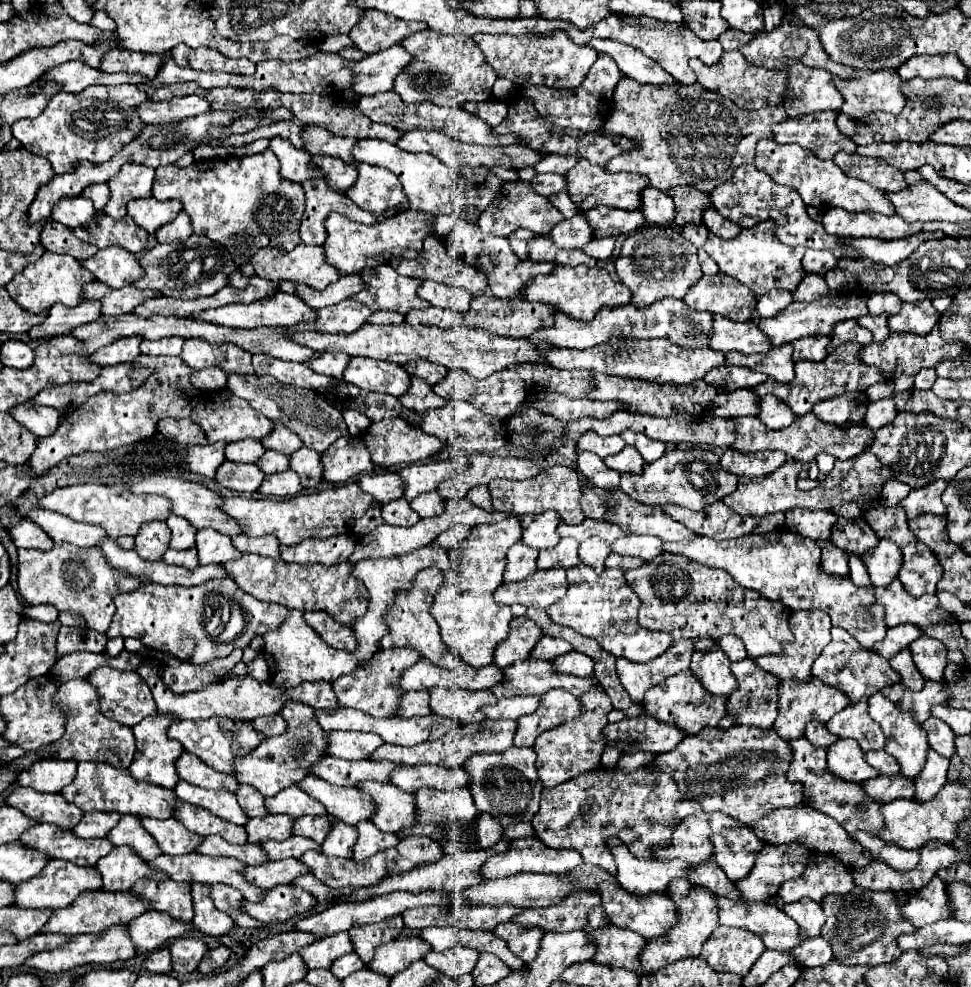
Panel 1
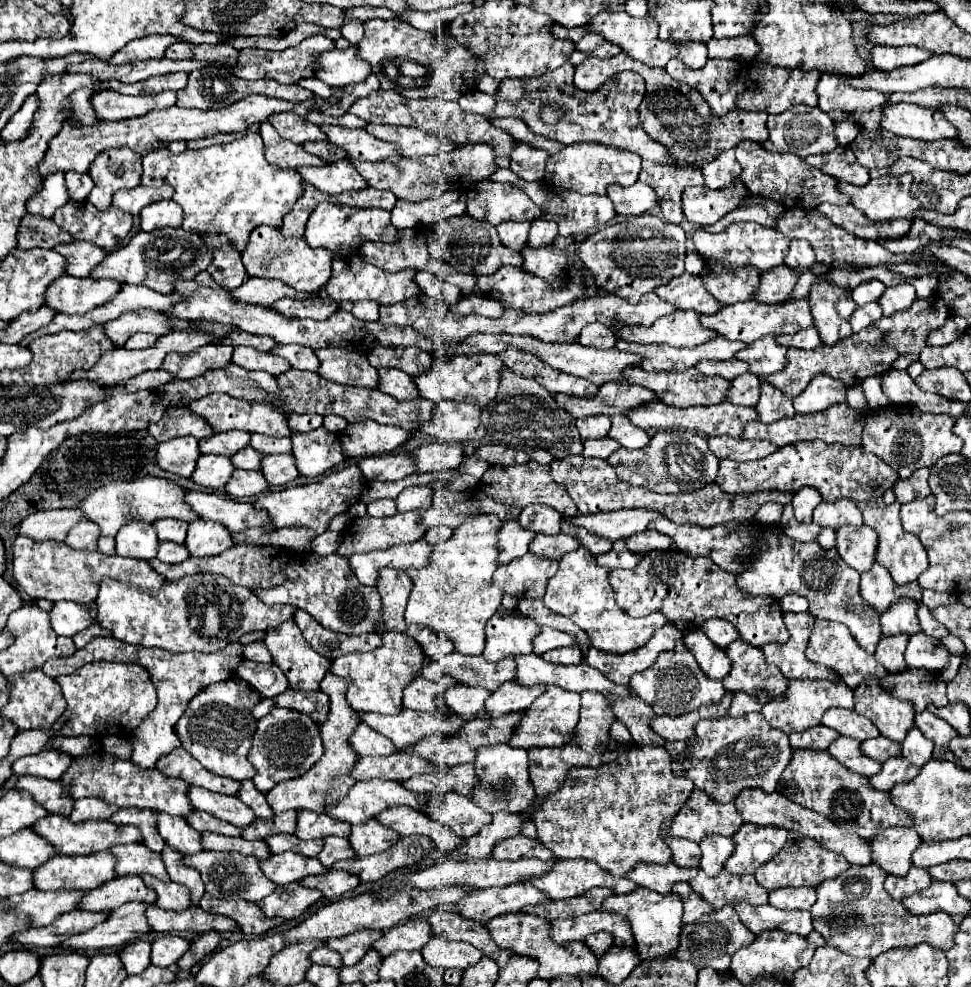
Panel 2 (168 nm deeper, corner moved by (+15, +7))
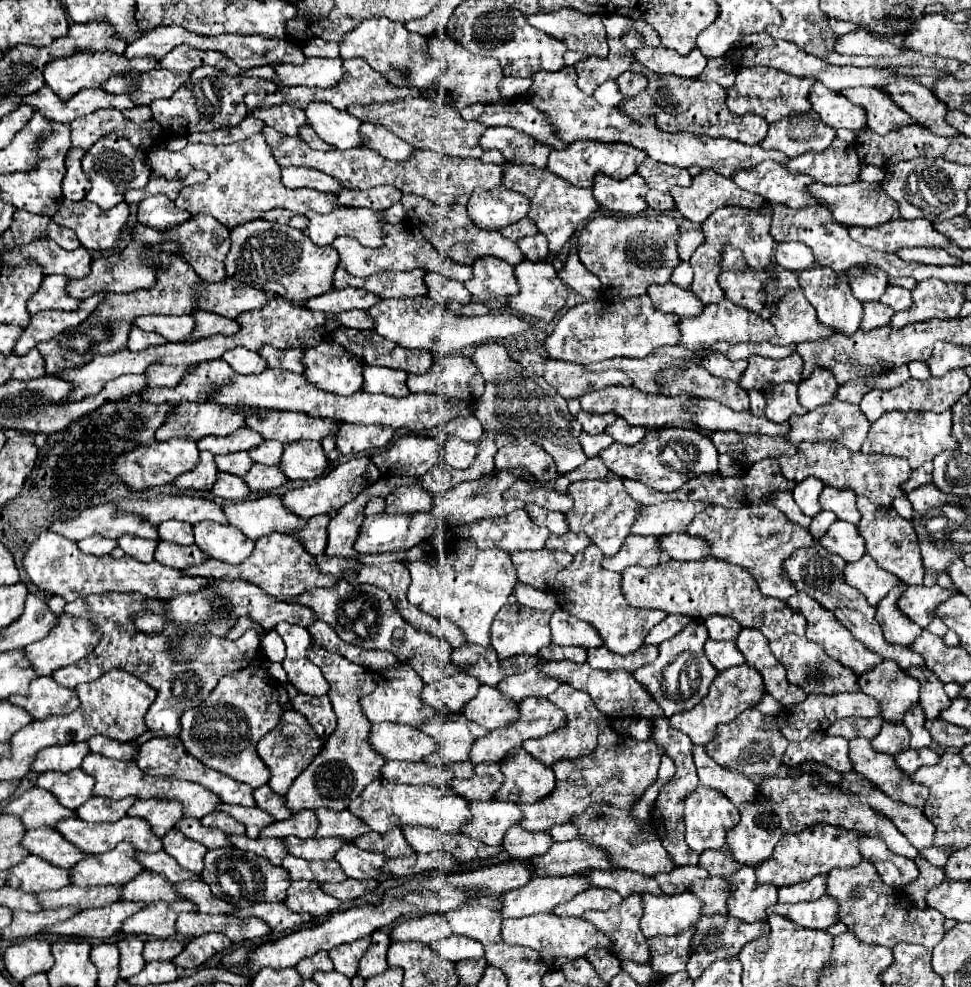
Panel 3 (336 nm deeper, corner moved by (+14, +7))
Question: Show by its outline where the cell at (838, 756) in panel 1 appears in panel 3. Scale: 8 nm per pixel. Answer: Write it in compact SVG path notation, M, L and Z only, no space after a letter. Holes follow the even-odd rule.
M862 737L852 739L848 745L850 745L850 761L856 773L864 775L892 799L914 807L924 807L928 789L912 783L910 777L896 767L892 755L874 751L870 741Z

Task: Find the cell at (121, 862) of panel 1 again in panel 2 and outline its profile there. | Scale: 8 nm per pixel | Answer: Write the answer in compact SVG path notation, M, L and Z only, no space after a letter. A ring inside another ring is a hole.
M131 843L131 845L117 845L111 849L115 859L117 859L117 875L153 875L161 881L169 879L161 853L153 853L151 849L147 849L141 843Z

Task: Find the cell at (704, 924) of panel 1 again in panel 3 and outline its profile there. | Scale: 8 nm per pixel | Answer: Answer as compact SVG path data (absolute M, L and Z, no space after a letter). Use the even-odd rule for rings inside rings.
M708 877L704 881L692 883L690 893L702 899L702 915L722 913L726 915L726 889L728 883L720 877Z

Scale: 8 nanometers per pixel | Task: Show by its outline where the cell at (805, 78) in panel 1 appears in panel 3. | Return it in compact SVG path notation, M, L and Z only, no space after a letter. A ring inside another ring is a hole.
M742 67L736 73L734 87L728 89L726 105L732 113L744 115L744 113L756 113L764 117L768 123L780 121L784 115L792 111L810 111L810 87L814 85L814 79L802 79L796 75L786 75L784 71L774 71L774 67Z

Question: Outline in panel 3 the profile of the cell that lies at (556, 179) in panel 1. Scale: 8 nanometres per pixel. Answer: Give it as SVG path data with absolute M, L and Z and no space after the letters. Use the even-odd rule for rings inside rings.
M488 127L480 137L482 149L500 149L500 153L510 163L534 165L538 169L546 167L546 159L550 155L550 147L538 143L530 135L512 129L512 127Z

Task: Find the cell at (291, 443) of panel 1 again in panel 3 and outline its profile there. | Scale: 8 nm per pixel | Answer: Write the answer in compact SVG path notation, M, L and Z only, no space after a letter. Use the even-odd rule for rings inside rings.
M266 439L262 441L258 447L250 449L250 457L256 461L256 463L264 463L264 465L278 465L280 463L280 457L282 457L282 451L284 451L284 445L274 441L274 439Z

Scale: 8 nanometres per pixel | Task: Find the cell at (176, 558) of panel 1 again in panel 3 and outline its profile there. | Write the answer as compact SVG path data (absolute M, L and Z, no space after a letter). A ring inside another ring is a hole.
M160 541L158 547L156 547L154 559L162 565L168 565L168 567L174 567L174 569L184 569L188 565L198 565L198 563L206 561L208 557L196 545L182 547L182 545L176 545L176 543Z

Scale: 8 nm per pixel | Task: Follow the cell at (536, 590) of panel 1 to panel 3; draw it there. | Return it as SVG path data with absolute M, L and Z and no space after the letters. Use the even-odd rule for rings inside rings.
M518 551L512 553L512 563L518 573L518 583L532 585L534 589L548 591L554 585L556 573L562 571L572 557L566 551Z

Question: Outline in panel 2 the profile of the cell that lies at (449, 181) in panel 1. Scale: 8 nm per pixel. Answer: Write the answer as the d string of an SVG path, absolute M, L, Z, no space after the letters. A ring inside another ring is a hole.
M321 125L321 129L327 135L327 141L343 147L351 159L375 163L381 159L399 157L397 147L369 135L365 129L349 129L341 125Z

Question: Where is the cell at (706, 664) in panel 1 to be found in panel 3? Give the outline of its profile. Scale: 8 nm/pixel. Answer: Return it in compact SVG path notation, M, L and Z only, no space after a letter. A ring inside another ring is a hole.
M708 639L706 645L704 645L704 653L706 653L708 661L718 671L724 671L724 669L730 669L734 665L742 665L744 663L744 657L736 649L734 641L712 641L712 639Z

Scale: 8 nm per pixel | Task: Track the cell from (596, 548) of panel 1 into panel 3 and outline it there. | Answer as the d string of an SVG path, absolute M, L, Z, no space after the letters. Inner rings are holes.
M618 479L578 481L578 483L570 485L570 491L567 491L567 494L574 501L574 506L568 516L576 513L572 531L584 531L590 537L590 541L602 549L602 553L606 557L616 555L620 551L624 539L630 535L630 525L634 523L634 519L640 511L640 505L626 495L626 491Z

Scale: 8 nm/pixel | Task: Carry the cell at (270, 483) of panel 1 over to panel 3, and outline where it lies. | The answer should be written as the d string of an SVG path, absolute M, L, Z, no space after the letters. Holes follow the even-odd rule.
M228 473L218 475L218 481L214 483L212 493L230 501L244 501L246 497L250 497L250 489L246 487L244 479L238 475L228 475Z

